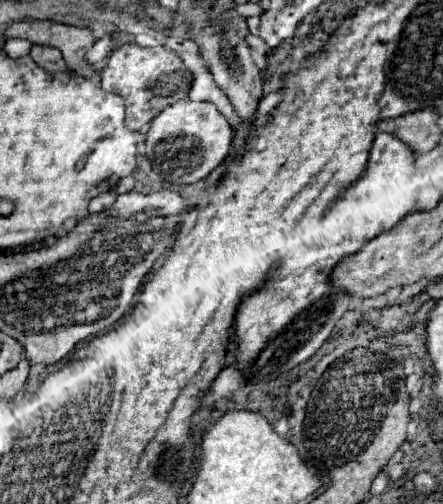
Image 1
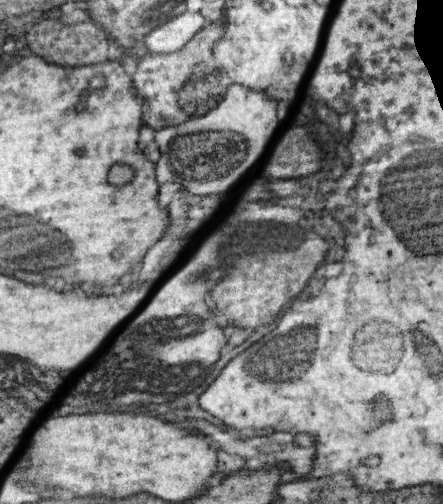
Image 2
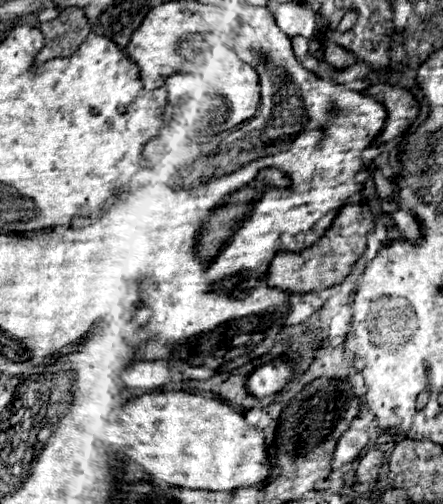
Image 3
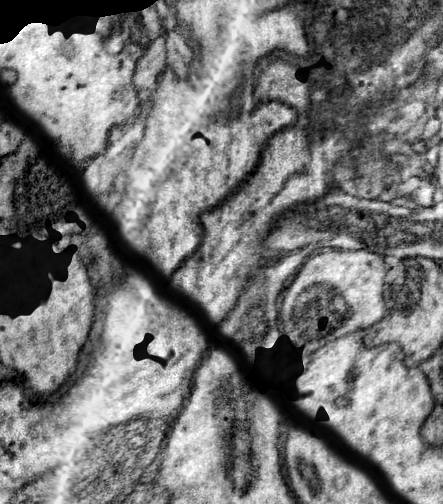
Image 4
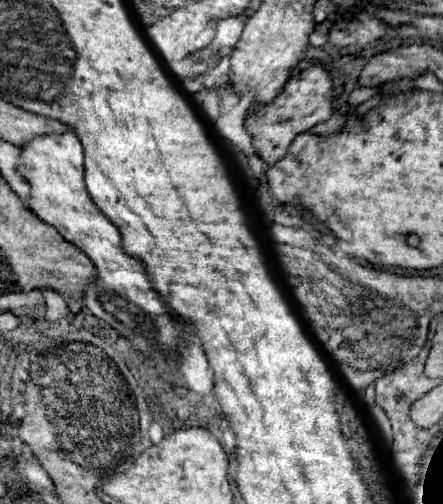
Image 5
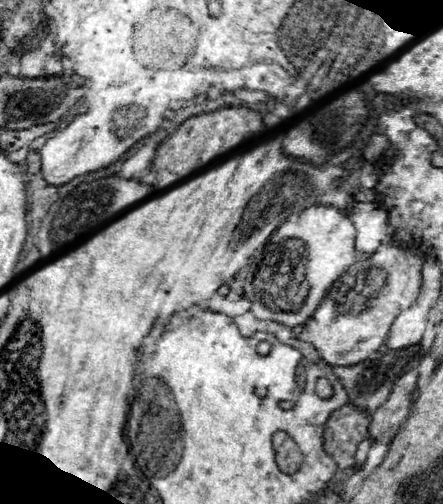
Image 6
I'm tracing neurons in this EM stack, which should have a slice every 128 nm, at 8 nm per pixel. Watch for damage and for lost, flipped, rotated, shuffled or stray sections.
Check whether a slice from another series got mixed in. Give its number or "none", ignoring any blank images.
none

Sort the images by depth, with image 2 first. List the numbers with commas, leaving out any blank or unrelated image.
2, 6, 3, 4, 1, 5

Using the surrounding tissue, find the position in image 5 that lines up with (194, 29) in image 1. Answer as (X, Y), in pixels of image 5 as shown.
(242, 57)

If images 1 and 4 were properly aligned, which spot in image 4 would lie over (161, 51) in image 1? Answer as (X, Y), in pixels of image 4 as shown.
(439, 292)

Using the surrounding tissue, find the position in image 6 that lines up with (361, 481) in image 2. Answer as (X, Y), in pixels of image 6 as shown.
(33, 29)

